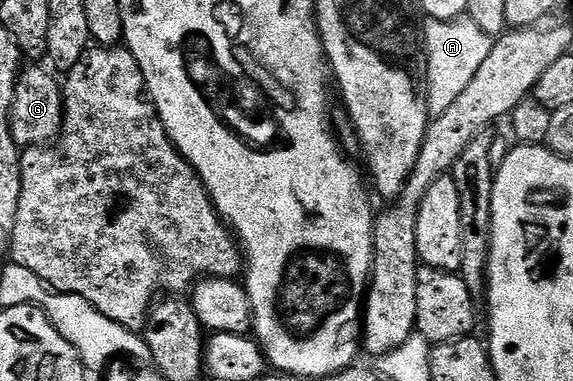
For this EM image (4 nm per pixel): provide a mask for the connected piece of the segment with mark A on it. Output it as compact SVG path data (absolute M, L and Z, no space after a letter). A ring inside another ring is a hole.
M469 18L454 20L429 19L422 28L422 39L426 49L426 91L428 94L428 115L435 118L446 114L458 94L470 86L470 78L478 74L478 66L486 62L494 40Z

